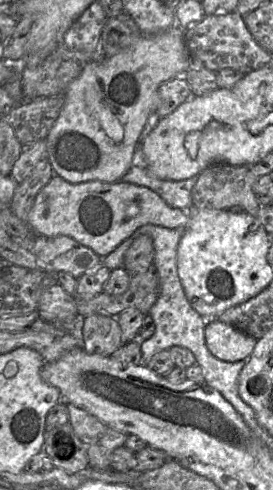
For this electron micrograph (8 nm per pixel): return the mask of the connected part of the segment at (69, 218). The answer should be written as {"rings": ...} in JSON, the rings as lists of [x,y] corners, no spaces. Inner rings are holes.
{"rings":[[[53,176],[37,194],[27,225],[39,236],[72,238],[104,258],[142,226],[153,224],[181,229],[189,220],[189,210],[170,207],[157,193],[143,186],[122,181],[72,184]]]}

